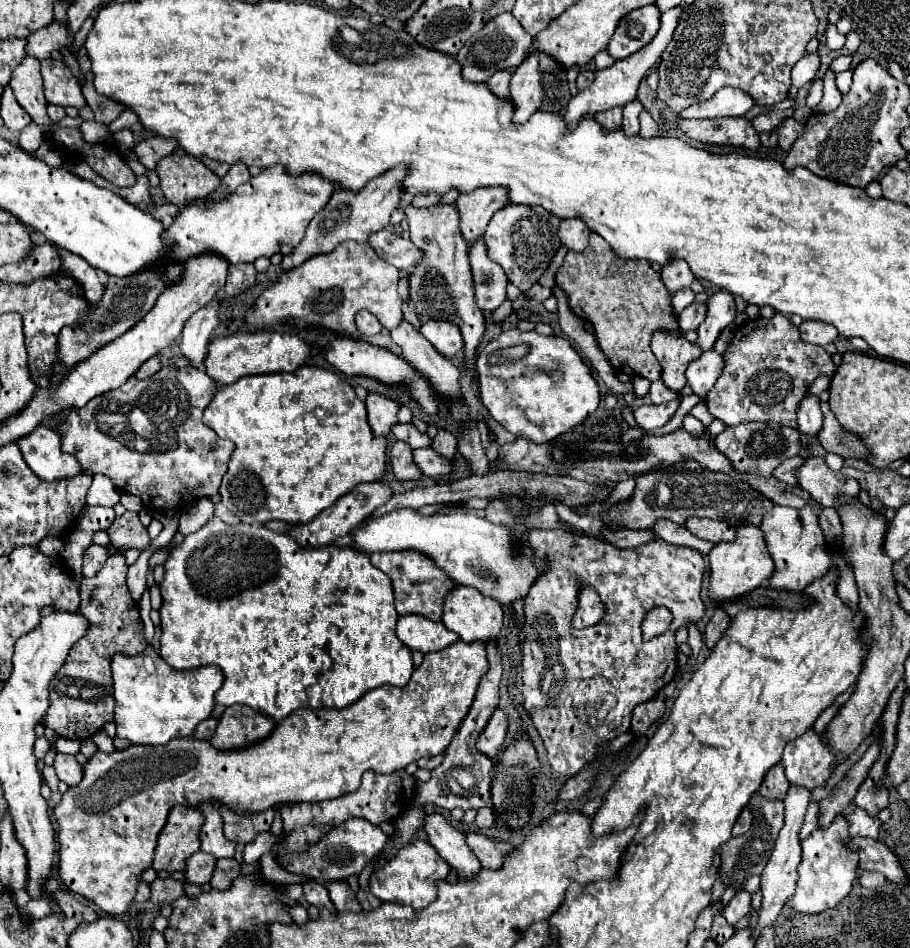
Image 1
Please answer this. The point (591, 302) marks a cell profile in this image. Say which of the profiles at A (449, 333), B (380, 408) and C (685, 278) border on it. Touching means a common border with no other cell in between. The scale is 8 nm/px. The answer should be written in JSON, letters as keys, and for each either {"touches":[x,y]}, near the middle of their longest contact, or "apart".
{"A":"apart","B":"apart","C":{"touches":[664,284]}}

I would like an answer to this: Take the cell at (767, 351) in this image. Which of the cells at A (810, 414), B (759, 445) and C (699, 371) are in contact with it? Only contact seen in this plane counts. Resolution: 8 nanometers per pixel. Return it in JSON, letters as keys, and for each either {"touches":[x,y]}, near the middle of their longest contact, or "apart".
{"A":{"touches":[797,407]},"B":{"touches":[764,421]},"C":{"touches":[717,379]}}

